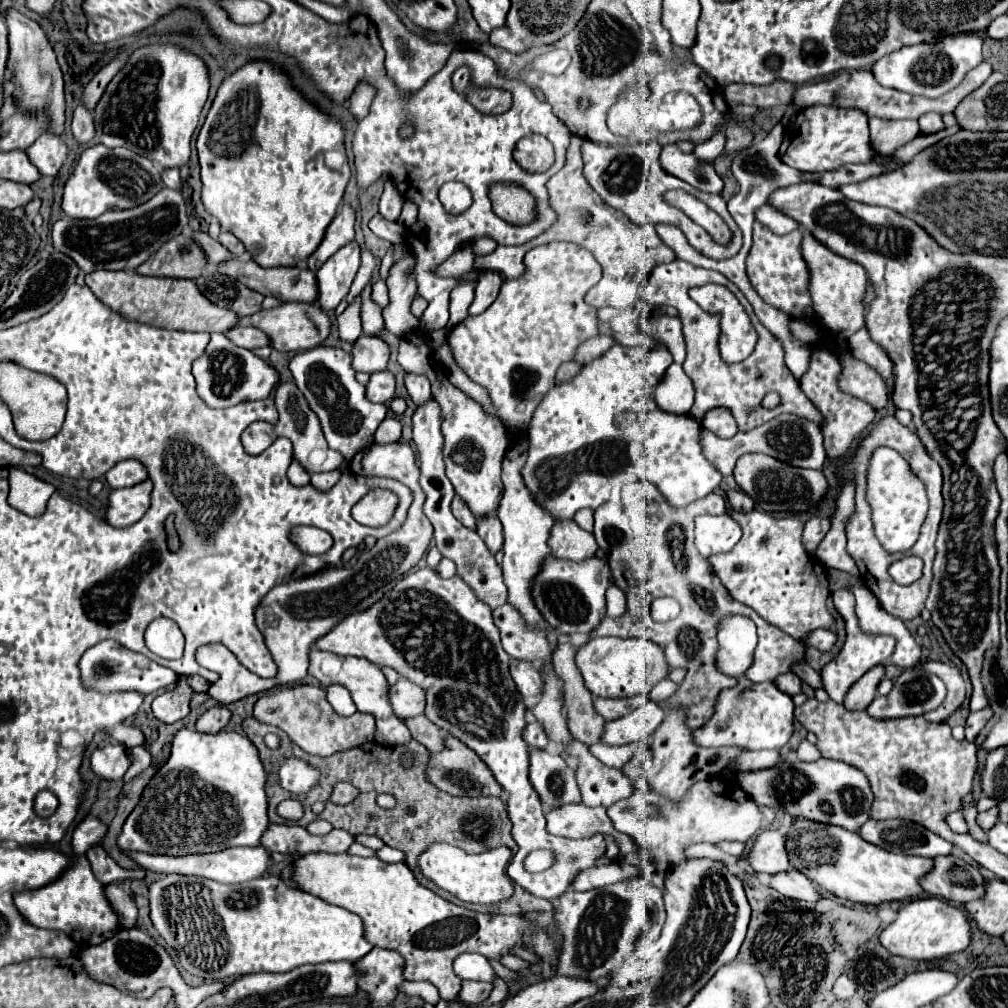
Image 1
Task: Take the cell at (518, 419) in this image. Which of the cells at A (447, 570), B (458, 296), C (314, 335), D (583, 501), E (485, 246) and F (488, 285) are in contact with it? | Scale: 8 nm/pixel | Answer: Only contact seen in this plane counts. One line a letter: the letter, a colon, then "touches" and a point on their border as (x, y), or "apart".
A: apart
B: touches (458, 323)
C: apart
D: touches (535, 408)
E: apart
F: touches (491, 304)

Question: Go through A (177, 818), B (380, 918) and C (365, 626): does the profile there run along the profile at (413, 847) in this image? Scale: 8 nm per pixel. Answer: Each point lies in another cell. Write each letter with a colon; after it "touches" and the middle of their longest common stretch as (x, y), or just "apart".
A: touches (265, 773)
B: touches (408, 867)
C: touches (511, 823)

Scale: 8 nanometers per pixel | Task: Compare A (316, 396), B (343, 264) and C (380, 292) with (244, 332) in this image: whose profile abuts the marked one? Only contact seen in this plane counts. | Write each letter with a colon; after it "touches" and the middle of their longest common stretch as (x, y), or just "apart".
A: apart
B: apart
C: apart

